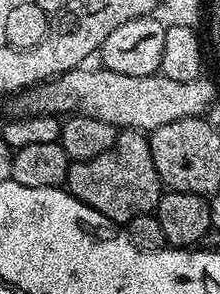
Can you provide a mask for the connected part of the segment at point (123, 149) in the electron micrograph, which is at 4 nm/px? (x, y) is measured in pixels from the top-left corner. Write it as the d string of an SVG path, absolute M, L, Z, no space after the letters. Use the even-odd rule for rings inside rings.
M135 129L124 130L105 153L84 163L72 162L67 169L65 187L74 199L80 199L119 225L138 215L154 212L161 194L161 180L153 165L150 142Z

